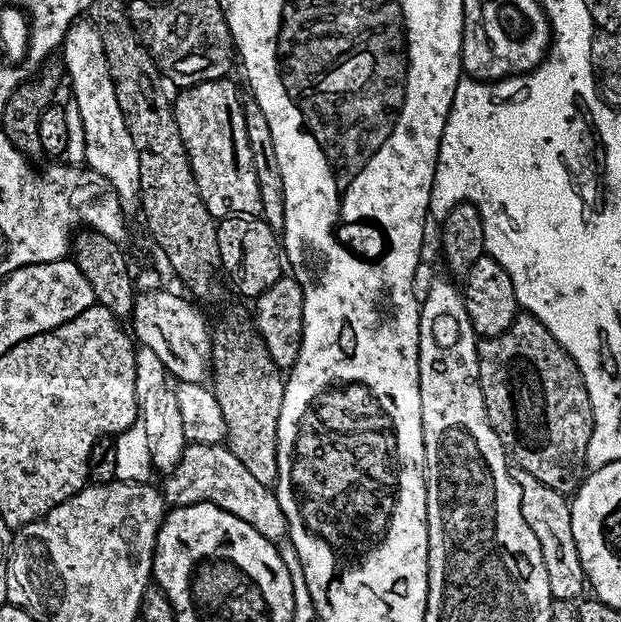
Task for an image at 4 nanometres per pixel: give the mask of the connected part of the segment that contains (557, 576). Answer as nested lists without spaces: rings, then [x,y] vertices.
[[[511,466],[510,476],[520,489],[520,509],[524,513],[524,521],[528,521],[528,529],[536,533],[536,541],[540,541],[540,553],[544,553],[544,569],[548,569],[551,600],[577,600],[583,594],[581,591],[587,590],[588,584],[580,561],[580,553],[576,549],[576,537],[572,537],[570,499],[563,492],[536,481],[532,473],[519,467]]]

